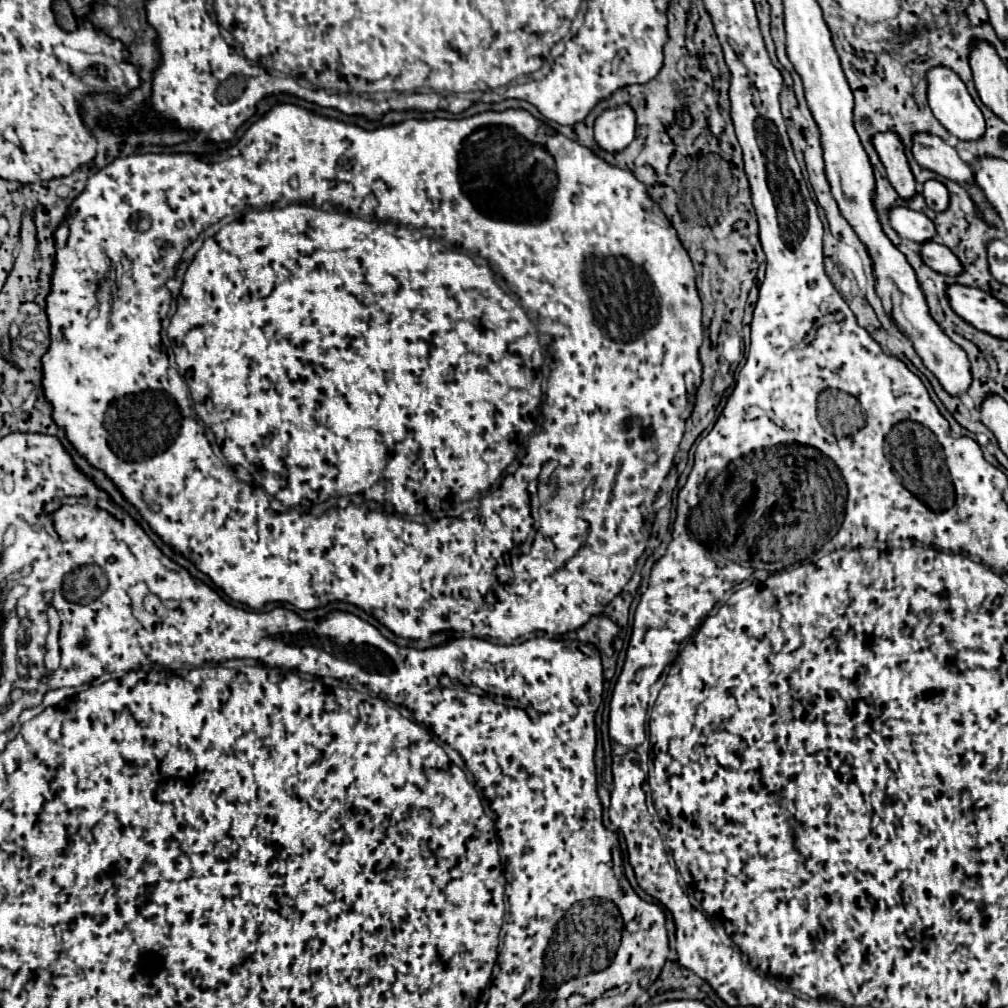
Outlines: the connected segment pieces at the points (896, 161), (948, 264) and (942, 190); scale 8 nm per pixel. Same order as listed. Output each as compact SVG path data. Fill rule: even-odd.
M881 132L873 136L873 144L879 152L883 166L887 168L887 178L891 186L903 200L911 200L917 194L917 182L909 168L909 160L905 156L905 146L895 132Z
M937 242L921 244L921 256L923 256L923 262L929 268L933 268L935 272L941 272L947 276L963 274L963 266L961 266L959 258L943 244L937 244Z
M939 180L925 182L923 196L925 196L927 206L931 210L935 210L935 212L943 212L949 206L949 192L947 192L947 188Z

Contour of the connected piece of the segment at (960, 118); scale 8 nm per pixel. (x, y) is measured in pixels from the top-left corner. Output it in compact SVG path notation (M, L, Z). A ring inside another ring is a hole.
M943 66L931 68L931 72L927 72L927 82L929 82L929 106L933 114L937 114L937 120L955 138L969 142L969 140L979 140L985 136L985 118L981 110L977 108L977 104L973 102L973 98L969 96L965 84L959 80L959 76L955 76L955 72Z

